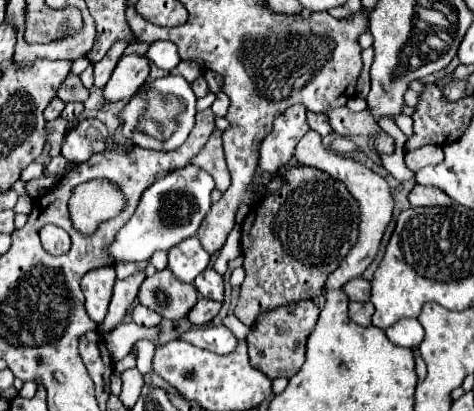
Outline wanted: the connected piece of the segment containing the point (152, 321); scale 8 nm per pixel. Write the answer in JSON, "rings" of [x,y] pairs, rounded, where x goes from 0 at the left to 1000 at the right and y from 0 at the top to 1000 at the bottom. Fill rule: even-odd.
{"rings":[[[283,742],[283,752],[278,752],[278,781],[291,786],[291,791],[304,791],[304,796],[329,796],[342,781],[342,771],[333,762],[300,747],[300,742]]]}

